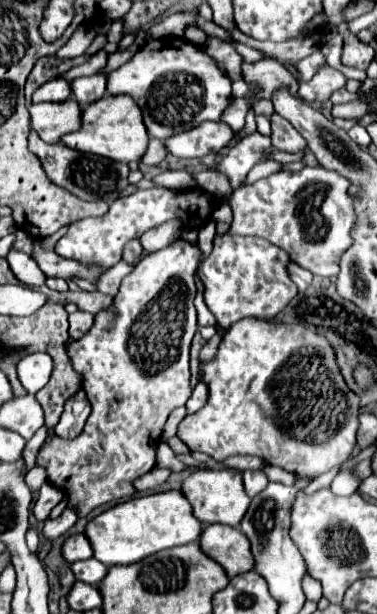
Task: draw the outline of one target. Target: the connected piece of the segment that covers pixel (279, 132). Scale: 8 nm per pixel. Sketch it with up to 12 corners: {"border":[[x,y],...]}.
{"border":[[279,114],[271,116],[271,140],[281,152],[305,150],[305,138]]}

